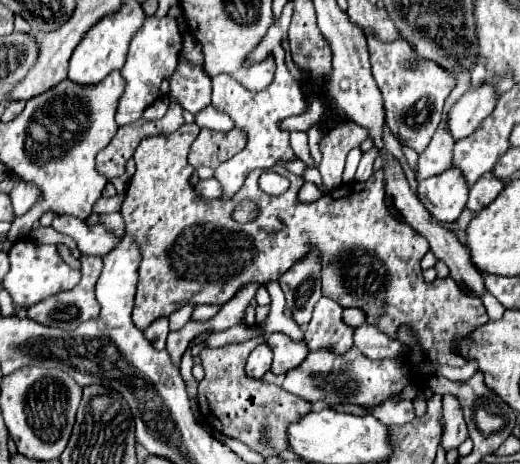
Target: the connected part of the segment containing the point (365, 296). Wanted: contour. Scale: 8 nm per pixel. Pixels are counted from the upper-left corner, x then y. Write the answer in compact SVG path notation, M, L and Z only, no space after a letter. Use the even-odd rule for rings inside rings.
M184 124L172 134L142 138L134 152L136 172L128 184L126 200L122 204L122 216L126 222L126 234L136 240L142 254L138 268L140 278L136 304L132 312L132 320L140 330L144 330L160 316L170 316L186 302L222 306L224 302L234 298L234 294L242 286L252 282L268 284L272 280L278 280L280 274L284 274L294 262L298 262L298 258L302 258L310 248L318 248L322 252L322 294L326 298L334 298L342 308L354 306L364 310L368 316L368 324L380 324L384 316L384 324L380 324L380 330L392 338L396 338L396 328L400 324L410 324L414 328L418 342L426 352L426 360L416 372L412 372L412 380L420 380L422 376L434 374L436 362L450 366L464 366L468 362L456 350L456 342L458 338L470 336L478 326L484 326L488 322L486 308L480 298L464 294L454 280L434 280L432 284L424 282L420 260L426 254L428 242L408 222L402 222L398 216L394 216L392 210L386 206L382 168L374 172L366 182L342 184L340 188L326 192L320 200L308 204L298 200L298 190L302 186L300 176L294 176L282 166L274 166L274 172L290 180L290 188L280 196L268 196L258 188L258 178L264 170L252 170L236 196L230 202L222 202L218 206L200 198L189 182L194 168L188 164L186 156L198 132L200 128L196 124ZM244 200L256 202L258 216L242 224L232 218L232 212L238 202Z

